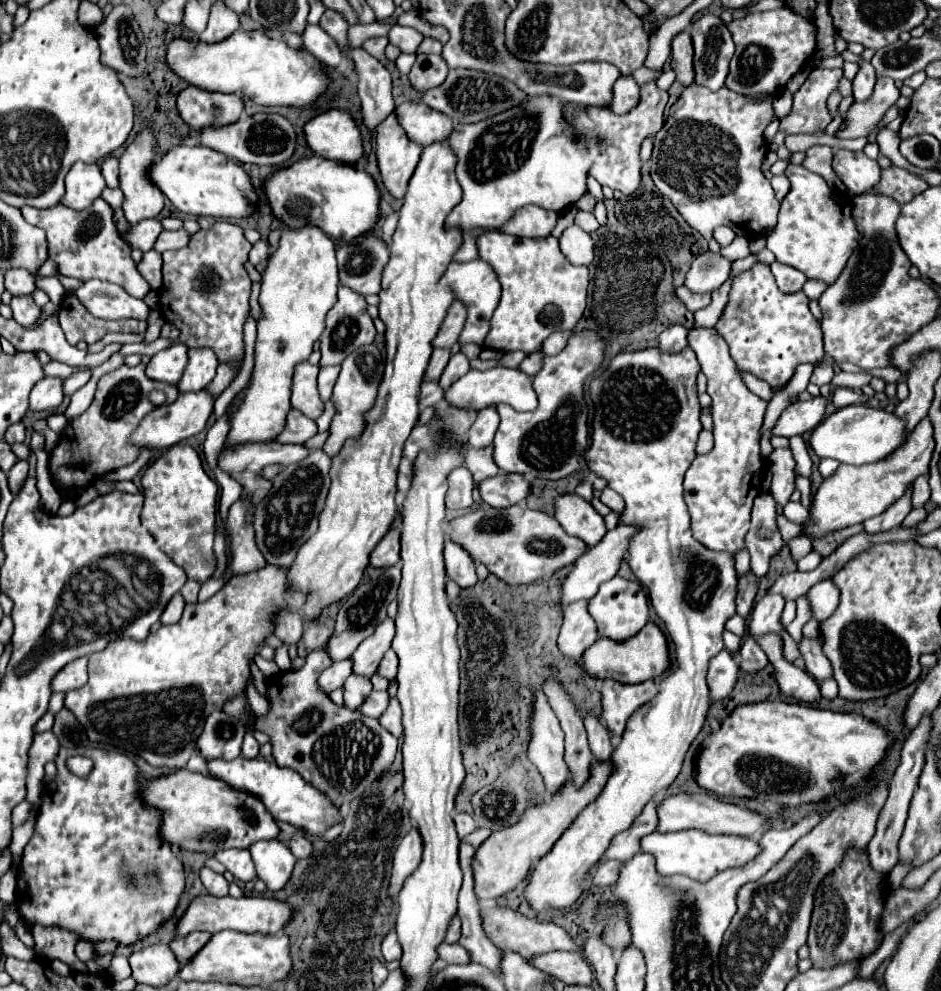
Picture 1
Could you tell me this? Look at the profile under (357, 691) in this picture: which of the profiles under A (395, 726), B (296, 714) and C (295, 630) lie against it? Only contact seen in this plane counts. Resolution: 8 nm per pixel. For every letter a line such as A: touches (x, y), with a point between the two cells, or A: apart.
A: apart
B: touches (350, 708)
C: apart

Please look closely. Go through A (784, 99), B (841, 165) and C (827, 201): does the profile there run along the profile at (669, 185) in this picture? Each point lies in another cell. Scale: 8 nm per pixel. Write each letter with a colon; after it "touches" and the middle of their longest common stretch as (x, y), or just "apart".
A: touches (772, 108)
B: apart
C: touches (777, 214)

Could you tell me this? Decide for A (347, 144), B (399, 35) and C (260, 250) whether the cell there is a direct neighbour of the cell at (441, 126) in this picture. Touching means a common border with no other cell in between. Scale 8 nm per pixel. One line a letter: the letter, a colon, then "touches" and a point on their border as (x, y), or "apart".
A: apart
B: apart
C: apart

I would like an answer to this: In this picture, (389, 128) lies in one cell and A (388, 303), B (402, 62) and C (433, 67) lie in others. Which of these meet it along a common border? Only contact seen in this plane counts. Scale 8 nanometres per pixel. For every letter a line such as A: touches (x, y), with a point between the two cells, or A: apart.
A: touches (413, 172)
B: apart
C: apart

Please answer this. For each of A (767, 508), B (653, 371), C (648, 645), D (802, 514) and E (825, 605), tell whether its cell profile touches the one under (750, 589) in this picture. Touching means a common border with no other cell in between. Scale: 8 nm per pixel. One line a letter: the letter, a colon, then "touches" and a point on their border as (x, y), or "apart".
A: touches (754, 575)
B: touches (736, 596)
C: apart
D: apart
E: apart

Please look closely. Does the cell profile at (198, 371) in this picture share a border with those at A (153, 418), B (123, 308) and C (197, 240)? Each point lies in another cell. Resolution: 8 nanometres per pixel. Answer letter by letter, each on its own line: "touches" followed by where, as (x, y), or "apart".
A: touches (192, 391)
B: apart
C: touches (207, 347)

